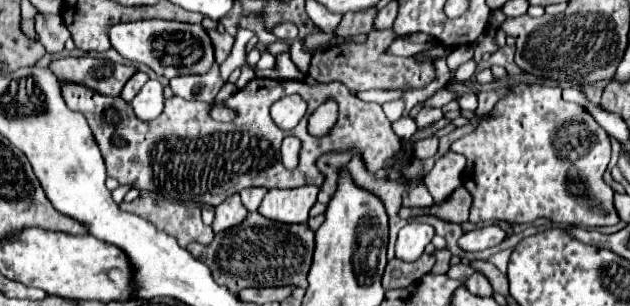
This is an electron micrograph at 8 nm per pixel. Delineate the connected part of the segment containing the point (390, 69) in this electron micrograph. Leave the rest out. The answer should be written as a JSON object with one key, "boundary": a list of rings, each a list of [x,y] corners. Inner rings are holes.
{"boundary":[[[371,30],[365,44],[343,42],[331,46],[325,52],[317,52],[309,66],[309,76],[318,83],[339,80],[343,84],[361,84],[361,90],[379,88],[379,90],[413,90],[423,88],[435,78],[435,68],[431,62],[417,64],[413,58],[399,58],[385,54],[385,48],[395,40],[391,30]]]}

